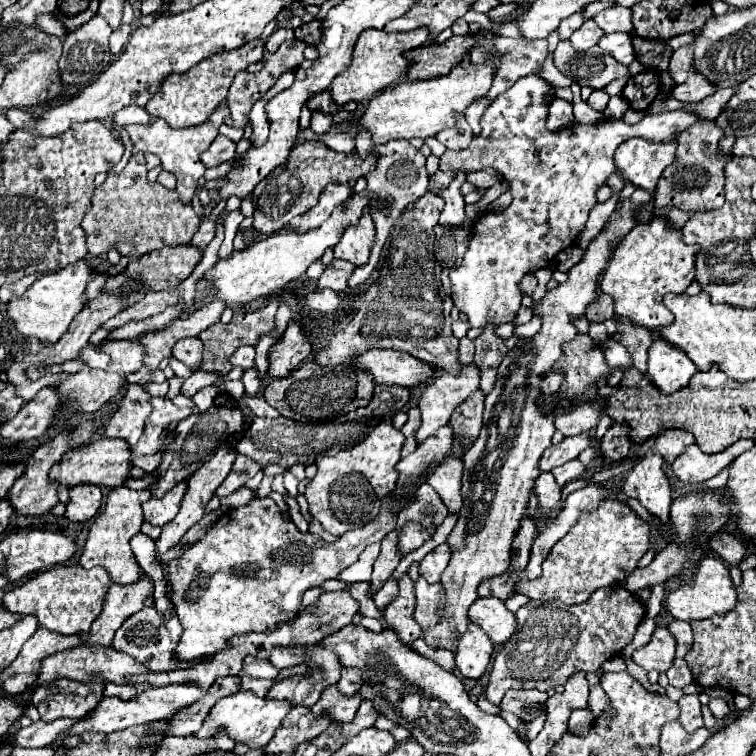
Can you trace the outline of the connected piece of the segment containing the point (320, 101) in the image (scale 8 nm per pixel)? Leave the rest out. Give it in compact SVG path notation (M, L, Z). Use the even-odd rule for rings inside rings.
M328 90L318 94L318 96L312 96L308 100L308 108L310 110L318 110L318 112L324 112L324 114L336 114L340 110L338 104L334 104L334 100L330 100L330 94Z

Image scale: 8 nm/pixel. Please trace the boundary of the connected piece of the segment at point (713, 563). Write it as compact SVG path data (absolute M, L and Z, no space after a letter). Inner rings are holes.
M708 556L700 562L700 568L694 576L694 584L684 584L678 586L676 590L672 590L666 596L666 606L668 612L676 618L676 620L684 620L684 622L692 622L692 620L704 620L708 616L714 614L726 614L736 606L736 588L732 584L730 572L726 568L726 564L720 558Z

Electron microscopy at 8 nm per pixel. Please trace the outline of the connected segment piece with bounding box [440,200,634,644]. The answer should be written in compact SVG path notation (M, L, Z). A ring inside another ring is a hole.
M624 200L622 208L612 214L606 230L600 232L596 240L586 248L582 262L568 272L568 280L564 284L558 284L554 290L548 290L540 306L536 306L542 314L540 332L534 338L520 340L516 348L508 350L506 360L498 368L498 384L494 386L494 392L486 396L482 432L464 456L460 488L464 504L456 528L446 540L452 548L452 558L440 578L444 586L444 606L440 610L440 622L448 622L452 632L450 640L454 644L468 628L466 612L478 598L478 586L484 580L504 574L510 566L512 540L528 508L534 480L540 474L536 464L542 452L552 444L552 434L556 432L554 416L542 416L534 400L538 394L554 394L560 388L562 374L554 370L554 364L562 358L562 342L576 336L576 328L570 322L570 316L584 316L586 306L596 300L600 272L606 268L612 248L634 228L630 212L634 212L630 208L630 200ZM506 408L510 408L510 428L508 434L502 436L498 432L498 420L506 412Z

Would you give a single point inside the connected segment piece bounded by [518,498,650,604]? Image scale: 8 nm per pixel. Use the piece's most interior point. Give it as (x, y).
(604, 546)

